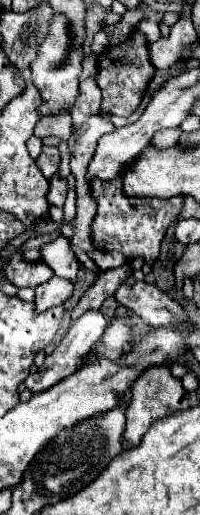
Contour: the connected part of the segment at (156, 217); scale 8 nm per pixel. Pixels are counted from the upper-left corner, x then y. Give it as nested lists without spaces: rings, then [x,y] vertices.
[[[122,173],[110,181],[102,181],[98,177],[90,179],[92,185],[92,197],[98,201],[98,215],[92,225],[92,239],[94,245],[100,251],[122,251],[126,257],[144,257],[148,265],[154,265],[158,251],[160,251],[160,241],[164,239],[164,233],[168,225],[176,219],[176,215],[182,209],[182,197],[170,197],[166,201],[148,197],[140,201],[132,201],[134,197],[126,197],[122,193]]]

